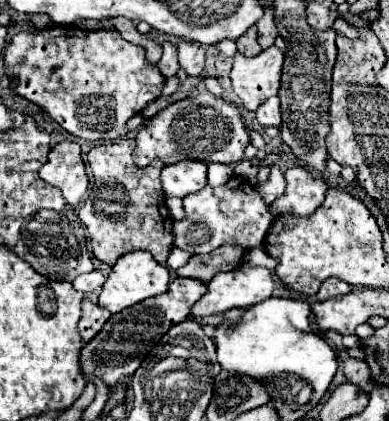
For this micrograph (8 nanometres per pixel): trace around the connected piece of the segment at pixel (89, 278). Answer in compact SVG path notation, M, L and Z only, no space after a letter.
M94 270L94 272L88 272L88 274L80 274L80 276L76 276L76 280L72 282L74 284L74 288L76 290L80 290L80 292L94 292L94 290L98 290L102 284L104 284L104 276L98 272L98 270Z

